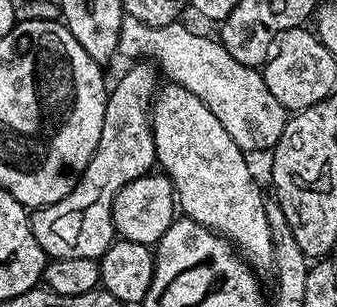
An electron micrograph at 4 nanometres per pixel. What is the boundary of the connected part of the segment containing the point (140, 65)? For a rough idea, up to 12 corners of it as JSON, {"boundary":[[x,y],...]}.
{"boundary":[[148,60],[108,90],[95,155],[32,210],[46,258],[99,259],[115,195],[154,168]]}

